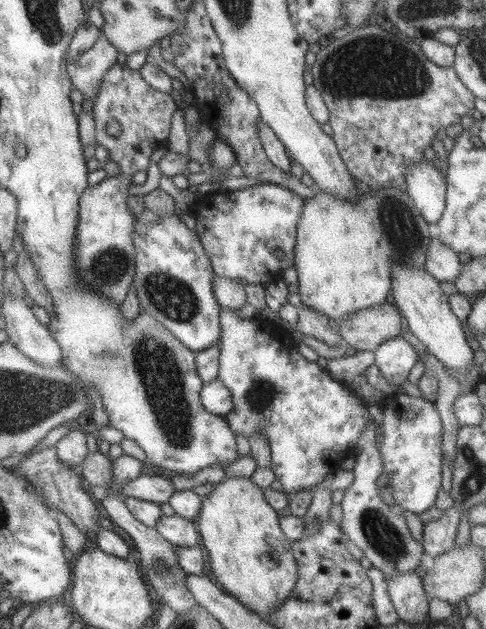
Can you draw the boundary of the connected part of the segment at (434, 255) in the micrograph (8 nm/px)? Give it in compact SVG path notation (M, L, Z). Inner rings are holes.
M431 239L427 245L424 270L429 272L437 281L453 281L459 273L461 264L458 254L438 239Z

